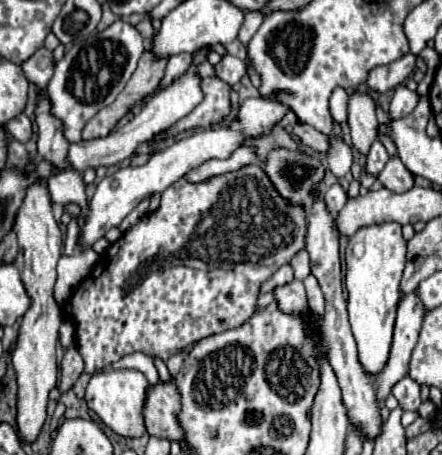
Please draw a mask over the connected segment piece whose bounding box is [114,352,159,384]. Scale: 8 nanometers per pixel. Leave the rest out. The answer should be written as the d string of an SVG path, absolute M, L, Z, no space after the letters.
M134 352L130 356L124 356L122 360L118 360L114 364L114 368L136 368L136 370L140 370L146 376L146 380L150 384L156 384L159 380L159 375L156 372L156 366L154 366L152 358L146 356L146 354L142 354L142 352Z

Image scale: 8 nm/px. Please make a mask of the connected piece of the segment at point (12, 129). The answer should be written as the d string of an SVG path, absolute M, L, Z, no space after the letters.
M26 114L16 116L14 120L10 120L10 124L6 124L6 130L18 140L18 142L28 142L32 138L32 122Z

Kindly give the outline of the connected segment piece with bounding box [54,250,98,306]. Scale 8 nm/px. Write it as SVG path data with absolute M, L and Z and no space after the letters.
M94 250L76 252L74 256L64 254L58 260L58 280L54 286L54 298L58 300L60 306L70 298L70 292L90 274L96 260L98 260L98 254Z

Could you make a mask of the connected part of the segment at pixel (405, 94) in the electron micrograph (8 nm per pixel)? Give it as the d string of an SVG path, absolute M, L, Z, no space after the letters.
M400 84L396 90L394 90L394 98L392 98L392 104L390 104L390 110L388 110L388 116L392 120L398 120L402 116L408 116L418 104L418 94L408 90L404 84Z

